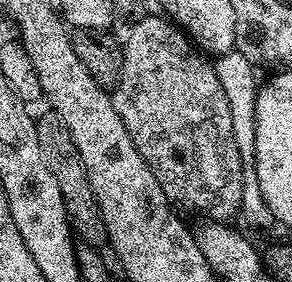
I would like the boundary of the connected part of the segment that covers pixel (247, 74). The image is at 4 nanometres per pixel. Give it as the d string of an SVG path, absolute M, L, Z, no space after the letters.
M239 51L224 52L216 57L213 64L215 74L218 75L220 85L227 96L228 106L231 106L231 130L235 146L239 146L241 165L243 166L243 194L241 195L241 212L249 220L257 224L270 223L269 208L265 204L263 194L259 190L259 178L257 177L257 163L255 162L255 102L257 101L257 89L259 79L255 73L255 65Z

